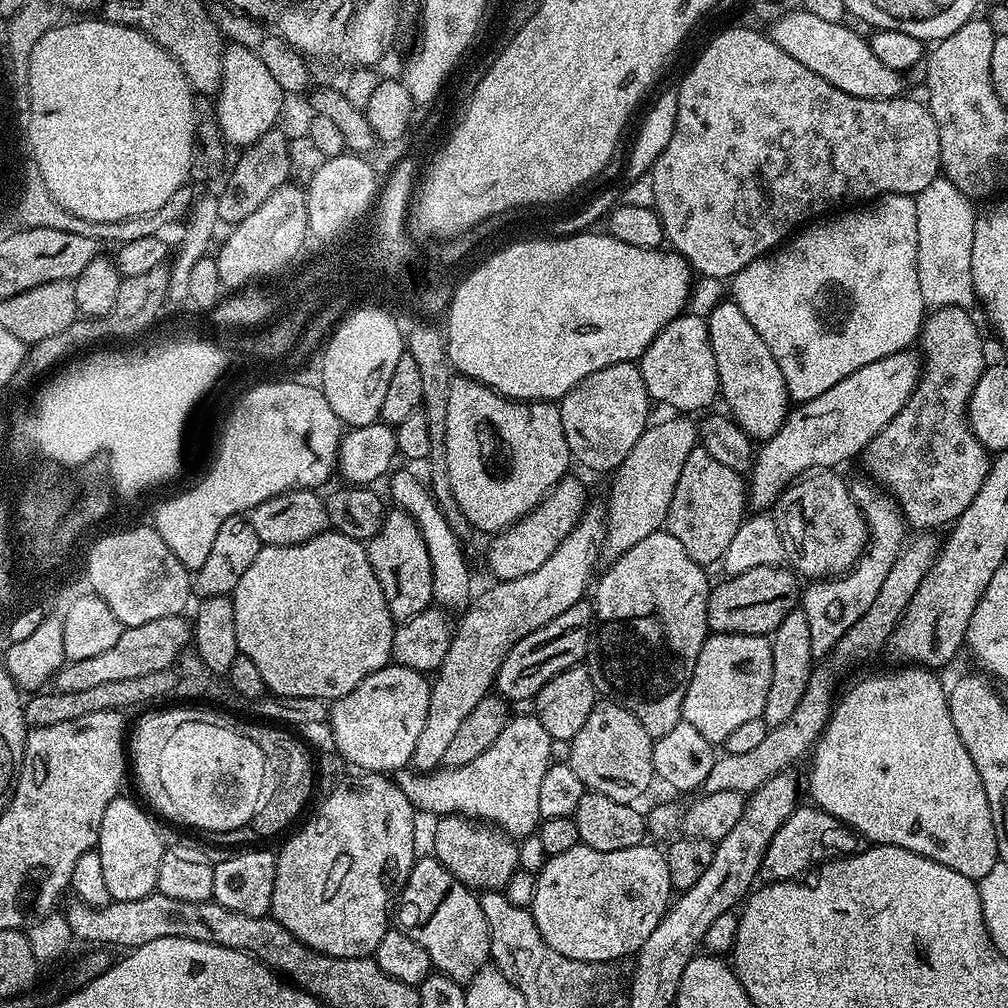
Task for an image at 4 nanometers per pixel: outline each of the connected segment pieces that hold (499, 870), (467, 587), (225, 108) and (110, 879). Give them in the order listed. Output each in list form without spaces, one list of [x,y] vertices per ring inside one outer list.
[[[441,816],[432,828],[431,855],[458,882],[467,888],[482,892],[499,892],[510,882],[510,878],[520,868],[518,862],[519,843],[513,837],[501,832],[499,828],[485,824],[479,820],[472,820],[469,816]]]
[[[407,470],[393,471],[387,477],[387,495],[397,509],[405,512],[418,526],[422,538],[426,542],[426,554],[430,554],[430,574],[432,575],[432,599],[445,610],[463,610],[468,607],[473,595],[472,574],[468,570],[468,560],[464,557],[465,545],[450,530],[450,525],[443,517],[442,510],[436,504],[429,485],[410,474]]]
[[[229,43],[222,54],[222,82],[214,97],[216,121],[225,141],[247,146],[277,127],[276,119],[284,108],[286,93],[279,88],[265,63],[246,46]]]
[[[121,794],[106,806],[100,823],[98,851],[102,862],[102,875],[112,900],[133,900],[156,891],[158,866],[162,862],[166,845],[156,824],[135,804]]]

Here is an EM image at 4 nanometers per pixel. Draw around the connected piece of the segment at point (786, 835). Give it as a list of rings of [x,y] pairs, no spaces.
[[[797,806],[778,826],[778,834],[770,838],[770,846],[766,846],[766,854],[760,863],[760,876],[765,881],[796,880],[808,867],[819,866],[827,861],[842,856],[850,856],[862,848],[861,837],[855,830],[843,824],[838,818],[826,814],[826,810],[815,806]]]

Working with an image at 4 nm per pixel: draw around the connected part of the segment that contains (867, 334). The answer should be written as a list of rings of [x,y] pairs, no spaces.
[[[886,194],[863,206],[829,215],[823,222],[801,227],[783,246],[738,270],[731,284],[731,300],[746,314],[746,322],[758,330],[758,338],[770,346],[789,397],[796,402],[818,398],[818,394],[842,382],[846,374],[854,374],[854,370],[862,370],[862,366],[878,362],[878,358],[911,349],[917,343],[926,305],[922,286],[918,286],[915,199],[906,194]]]

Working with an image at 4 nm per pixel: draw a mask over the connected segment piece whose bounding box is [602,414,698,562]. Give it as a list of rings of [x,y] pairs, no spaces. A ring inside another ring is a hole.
[[[684,414],[673,415],[673,420],[660,420],[649,423],[643,434],[634,442],[634,450],[626,454],[614,475],[611,477],[612,489],[608,492],[604,531],[606,539],[602,549],[605,561],[618,559],[630,546],[638,546],[642,538],[661,531],[665,527],[670,498],[674,498],[674,486],[678,486],[678,474],[686,458],[698,446],[698,428],[691,424]]]

